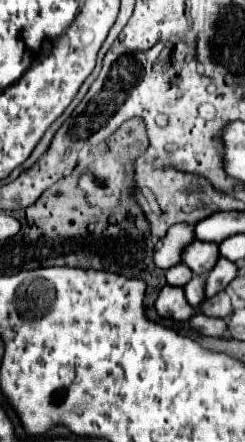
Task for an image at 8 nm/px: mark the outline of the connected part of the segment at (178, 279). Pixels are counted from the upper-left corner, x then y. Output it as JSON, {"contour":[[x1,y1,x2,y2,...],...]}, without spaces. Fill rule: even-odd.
{"contour":[[175,264,173,268,165,270,165,278,169,286,185,286,193,278,193,272,185,264]]}

